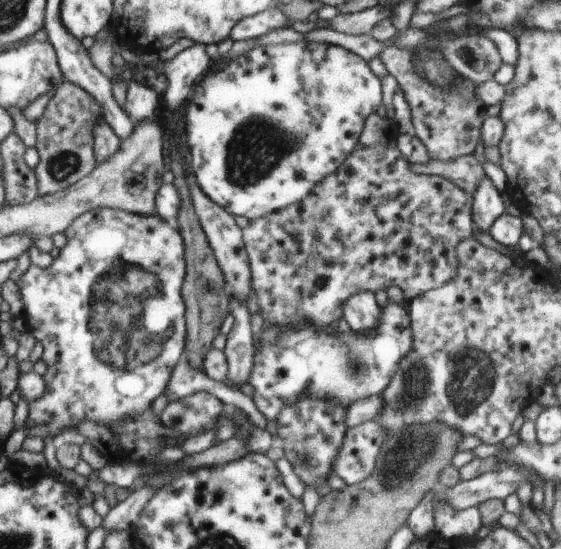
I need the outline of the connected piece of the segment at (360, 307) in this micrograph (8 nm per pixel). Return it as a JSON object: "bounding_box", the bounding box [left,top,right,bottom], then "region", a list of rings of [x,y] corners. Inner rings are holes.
{"bounding_box":[343,291,381,333],"region":[[[360,291],[349,296],[343,308],[345,327],[356,333],[374,330],[380,317],[381,308],[371,291]]]}

